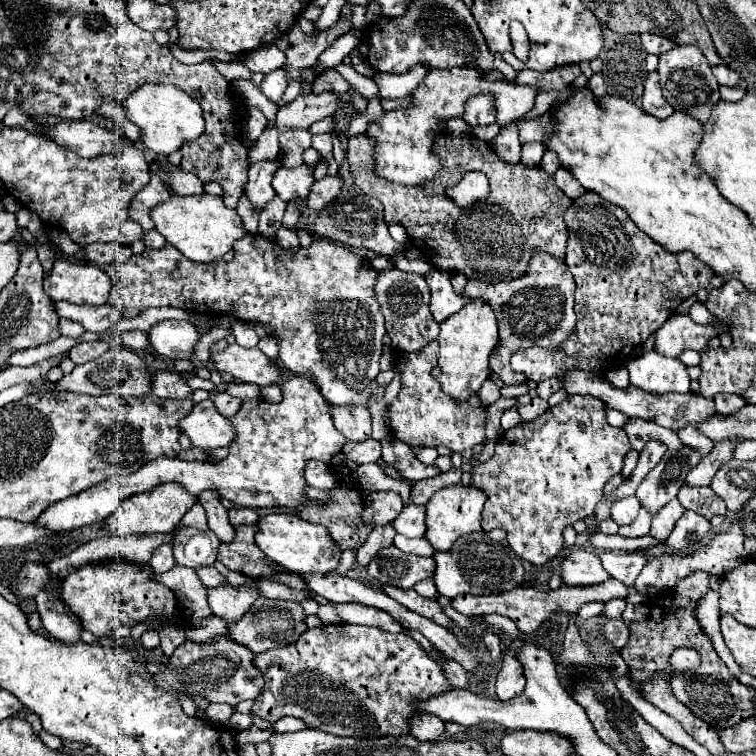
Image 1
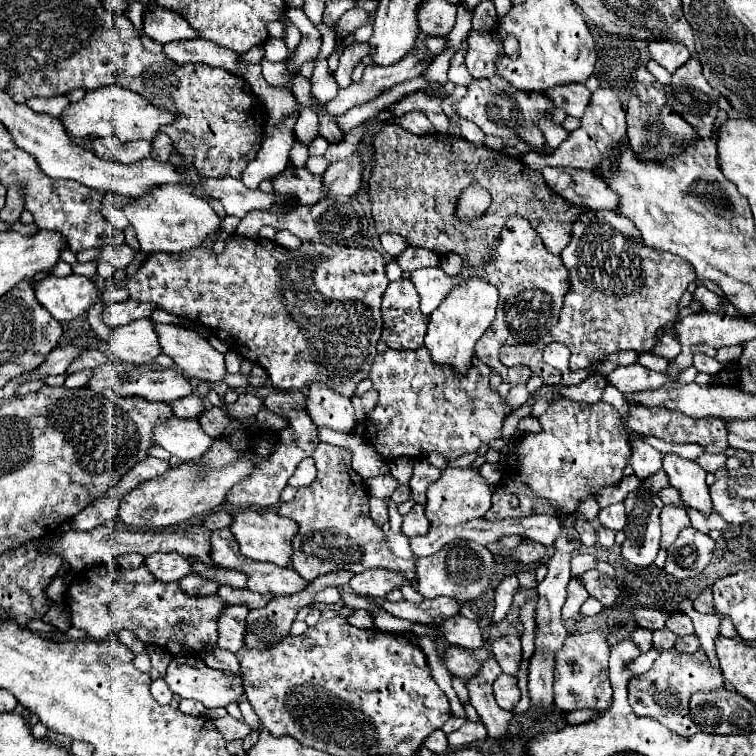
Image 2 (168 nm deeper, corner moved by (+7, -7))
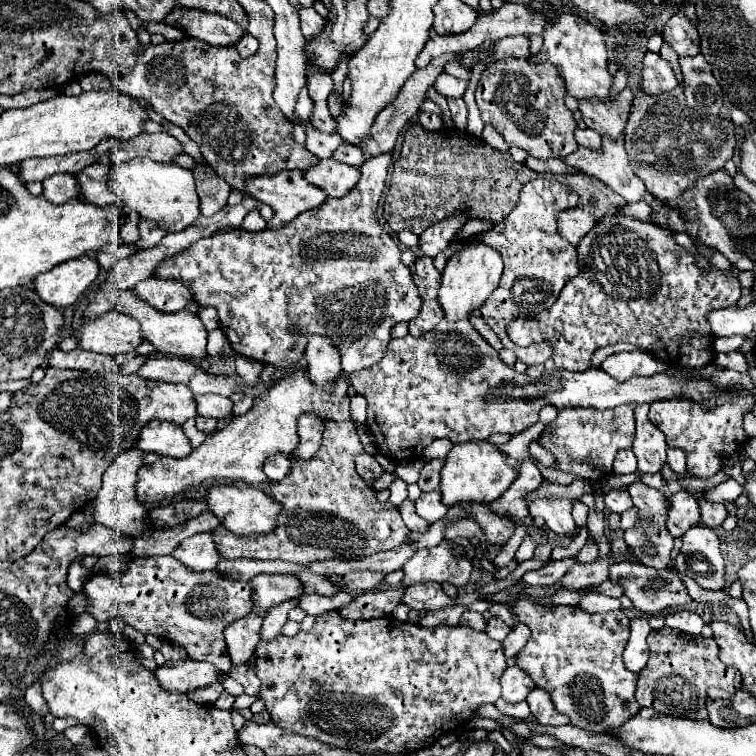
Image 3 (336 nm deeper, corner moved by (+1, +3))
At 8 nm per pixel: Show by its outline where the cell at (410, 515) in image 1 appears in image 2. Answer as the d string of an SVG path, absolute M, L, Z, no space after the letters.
M414 504L414 508L402 518L402 534L406 538L416 538L416 536L424 536L430 528L430 522L424 516L424 506L422 504Z

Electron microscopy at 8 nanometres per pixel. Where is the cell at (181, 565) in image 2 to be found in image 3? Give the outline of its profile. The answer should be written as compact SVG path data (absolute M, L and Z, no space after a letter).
M210 532L194 534L194 536L182 540L180 546L172 552L172 556L196 572L216 570L220 558L222 558L218 552L218 546L214 542L214 536Z

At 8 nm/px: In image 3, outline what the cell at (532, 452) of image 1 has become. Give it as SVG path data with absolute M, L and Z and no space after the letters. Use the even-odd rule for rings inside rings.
M624 404L614 409L564 408L558 410L558 418L550 422L540 434L538 442L550 450L558 460L558 470L574 472L580 478L600 480L612 474L612 462L620 450L632 446L635 436L634 404ZM588 460L594 460L592 464Z

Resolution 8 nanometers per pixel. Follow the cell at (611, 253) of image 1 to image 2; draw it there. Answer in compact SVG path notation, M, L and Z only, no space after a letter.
M610 210L582 212L572 224L572 238L560 256L570 274L570 292L564 298L560 322L536 344L510 346L500 352L504 366L528 366L544 384L562 380L562 372L542 362L542 348L548 342L560 342L572 350L570 370L588 370L620 350L650 352L656 344L656 330L676 322L678 302L688 284L696 280L686 260L670 254L658 256L646 248L626 216Z

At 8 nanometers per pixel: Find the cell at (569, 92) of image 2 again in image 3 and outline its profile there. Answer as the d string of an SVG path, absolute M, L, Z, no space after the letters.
M627 87L621 93L621 100L581 100L579 110L582 112L582 120L590 130L604 134L610 140L618 140L620 134L624 134L633 98L633 91Z

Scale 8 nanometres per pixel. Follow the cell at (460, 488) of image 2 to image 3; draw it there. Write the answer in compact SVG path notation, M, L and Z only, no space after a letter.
M488 440L454 444L454 448L446 456L446 464L440 474L442 474L440 492L442 502L446 506L454 506L466 500L480 500L480 502L498 500L508 490L508 486L518 478L518 472L506 462L504 452L500 452L498 446L494 446Z

